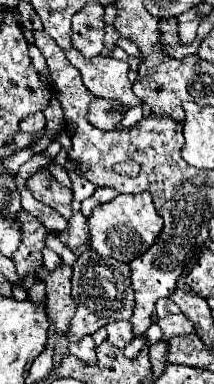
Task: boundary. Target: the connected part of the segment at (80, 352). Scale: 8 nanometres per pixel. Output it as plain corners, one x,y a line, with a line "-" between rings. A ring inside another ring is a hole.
85,337
85,339
77,341
77,343
71,343
71,345
69,345
69,353
75,355
79,361
83,361
83,363
87,363
87,365
97,363
95,343
93,343
91,337

